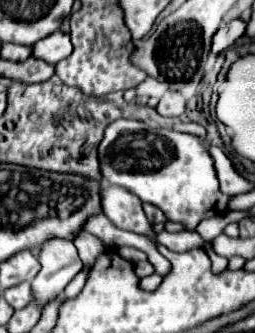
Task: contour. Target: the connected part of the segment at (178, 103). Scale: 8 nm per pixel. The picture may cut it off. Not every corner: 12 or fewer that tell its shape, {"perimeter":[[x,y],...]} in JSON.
{"perimeter":[[170,90],[162,96],[156,110],[162,116],[182,116],[186,100]]}

